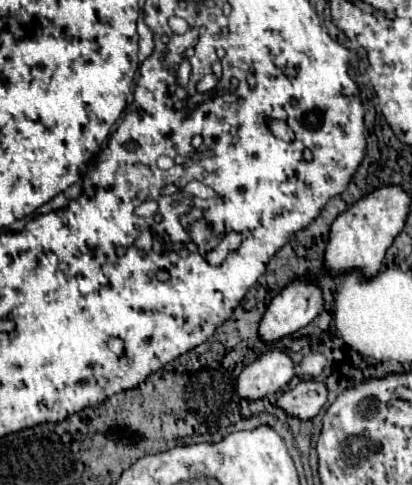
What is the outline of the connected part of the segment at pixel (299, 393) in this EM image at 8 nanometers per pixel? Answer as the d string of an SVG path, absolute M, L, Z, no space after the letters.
M300 381L294 389L278 397L278 405L300 419L312 419L328 399L328 389L322 381Z

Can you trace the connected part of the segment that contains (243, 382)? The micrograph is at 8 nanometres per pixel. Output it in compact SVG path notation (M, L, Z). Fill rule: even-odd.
M268 349L264 351L256 361L252 361L250 365L246 365L242 369L242 373L238 375L238 395L246 397L246 399L262 399L268 393L276 393L280 391L290 379L294 377L294 363L290 359L290 355L284 349Z

